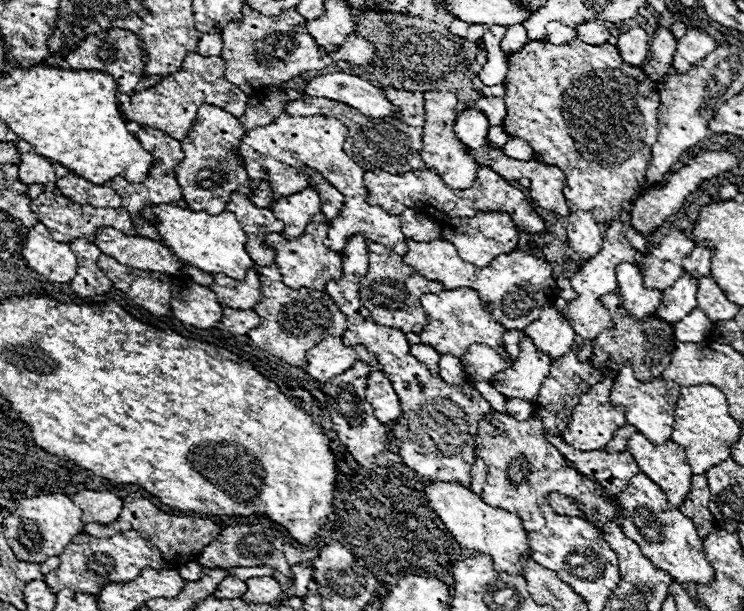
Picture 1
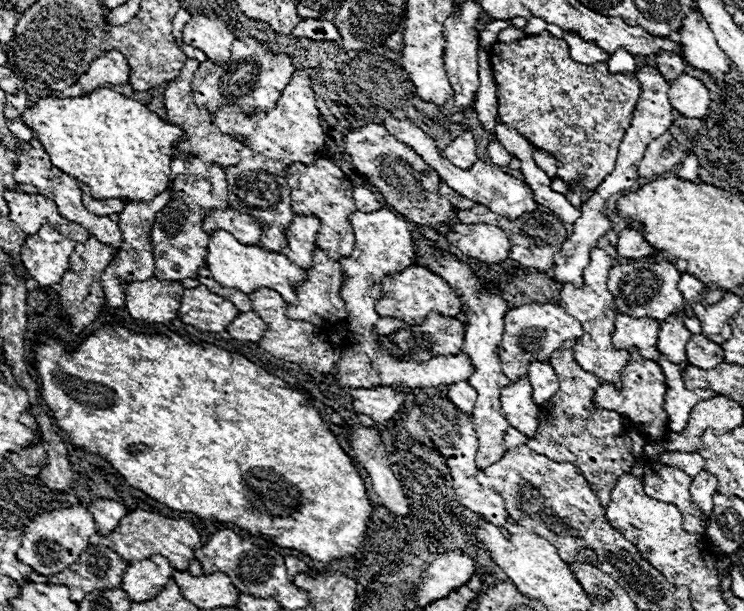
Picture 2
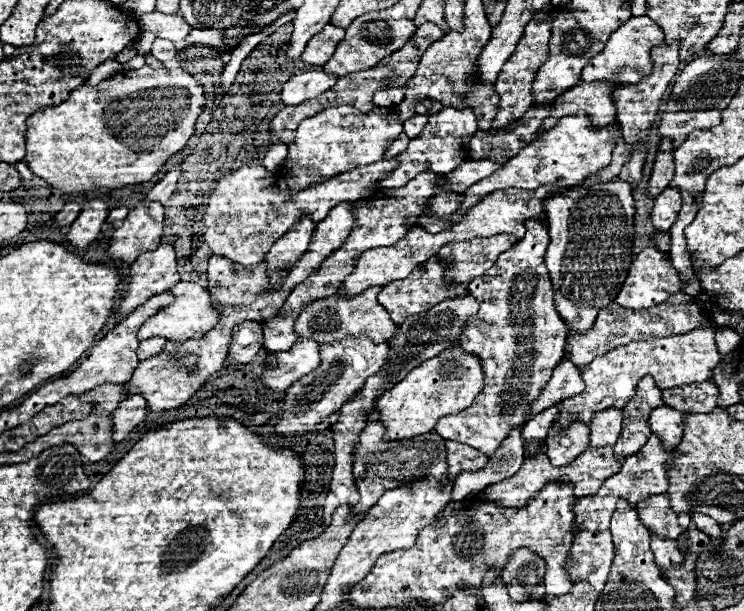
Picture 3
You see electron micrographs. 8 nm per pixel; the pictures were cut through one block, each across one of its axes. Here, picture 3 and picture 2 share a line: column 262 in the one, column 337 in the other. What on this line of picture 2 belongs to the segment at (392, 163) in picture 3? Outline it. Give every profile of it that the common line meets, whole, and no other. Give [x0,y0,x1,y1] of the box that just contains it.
[286,158,356,260]

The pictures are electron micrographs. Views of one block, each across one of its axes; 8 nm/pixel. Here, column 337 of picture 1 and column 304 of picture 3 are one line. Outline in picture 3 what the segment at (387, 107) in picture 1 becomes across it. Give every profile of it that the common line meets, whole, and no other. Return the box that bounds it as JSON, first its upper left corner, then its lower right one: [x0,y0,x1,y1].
[282,72,338,106]

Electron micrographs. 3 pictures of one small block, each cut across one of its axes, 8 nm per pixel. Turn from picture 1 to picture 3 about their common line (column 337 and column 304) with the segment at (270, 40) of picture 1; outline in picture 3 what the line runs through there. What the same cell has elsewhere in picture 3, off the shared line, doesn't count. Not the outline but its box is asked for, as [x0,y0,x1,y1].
[302,26,344,66]

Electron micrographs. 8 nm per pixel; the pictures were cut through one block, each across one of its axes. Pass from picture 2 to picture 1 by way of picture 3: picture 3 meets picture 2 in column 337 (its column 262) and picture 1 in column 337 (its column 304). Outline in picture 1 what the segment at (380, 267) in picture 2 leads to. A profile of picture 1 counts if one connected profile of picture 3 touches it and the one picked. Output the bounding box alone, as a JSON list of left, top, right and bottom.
[304,336,376,382]

